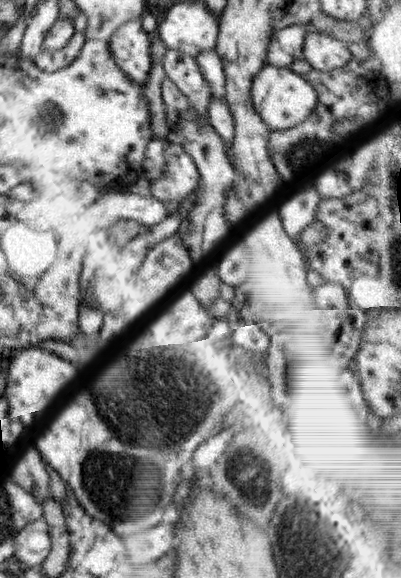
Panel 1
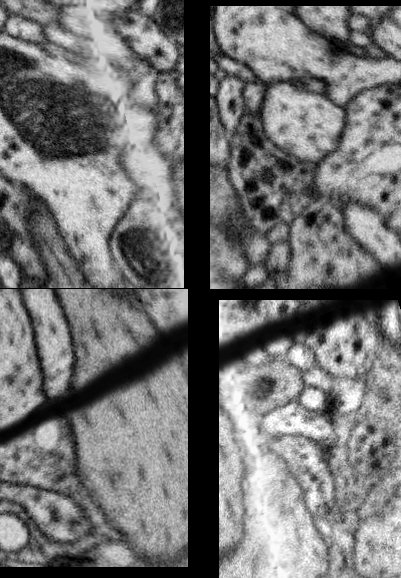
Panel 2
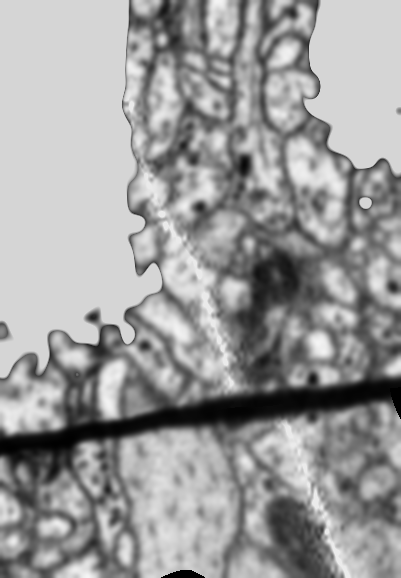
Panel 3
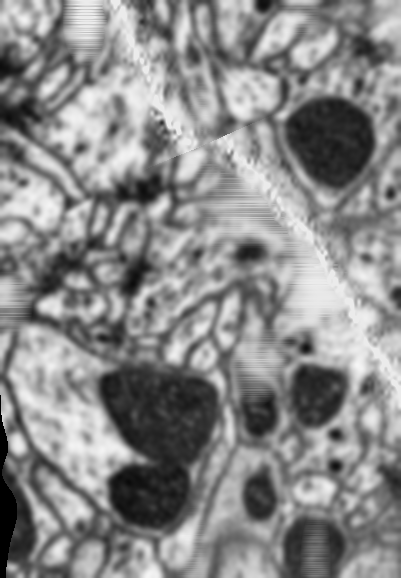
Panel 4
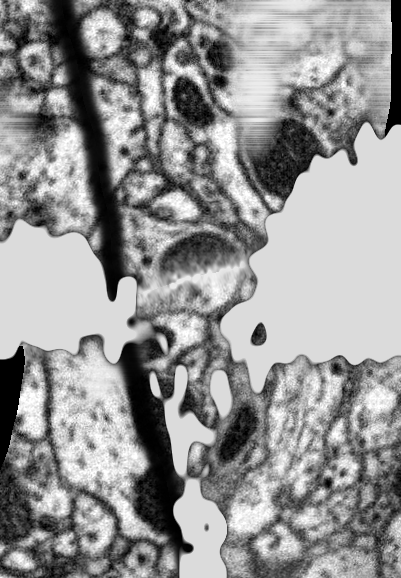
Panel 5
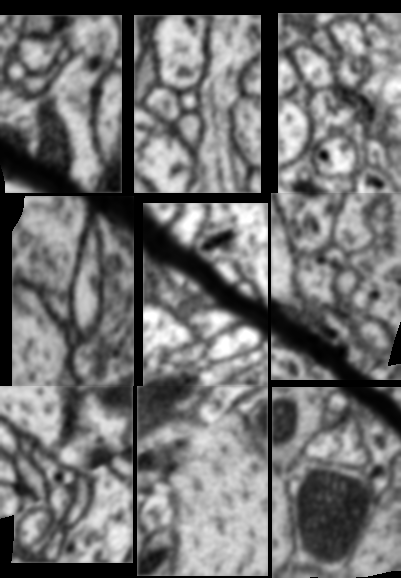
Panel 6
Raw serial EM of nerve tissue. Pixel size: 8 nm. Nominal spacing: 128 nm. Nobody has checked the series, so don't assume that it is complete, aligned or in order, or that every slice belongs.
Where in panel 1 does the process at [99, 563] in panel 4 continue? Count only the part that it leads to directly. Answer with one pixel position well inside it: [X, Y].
[59, 558]

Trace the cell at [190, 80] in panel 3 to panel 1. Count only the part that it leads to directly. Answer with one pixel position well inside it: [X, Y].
[206, 232]

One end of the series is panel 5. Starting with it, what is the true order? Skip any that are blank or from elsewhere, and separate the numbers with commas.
5, 4, 1, 6, 3, 2

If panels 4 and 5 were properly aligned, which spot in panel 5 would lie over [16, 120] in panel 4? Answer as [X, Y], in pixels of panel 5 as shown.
[49, 88]

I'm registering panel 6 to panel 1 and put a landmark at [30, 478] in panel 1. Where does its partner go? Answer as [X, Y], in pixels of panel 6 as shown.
[16, 477]

